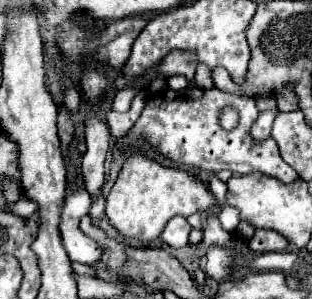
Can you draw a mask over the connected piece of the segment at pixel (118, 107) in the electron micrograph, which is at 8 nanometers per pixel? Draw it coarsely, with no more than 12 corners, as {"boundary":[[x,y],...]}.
{"boundary":[[127,87],[115,95],[111,109],[129,111],[139,89]]}

